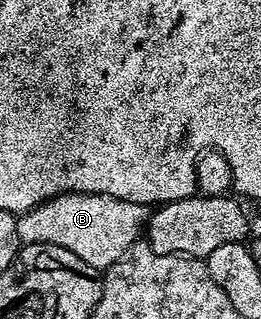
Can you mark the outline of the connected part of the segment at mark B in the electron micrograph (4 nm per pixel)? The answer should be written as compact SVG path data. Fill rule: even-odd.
M63 192L38 203L18 218L18 240L22 244L56 244L80 256L84 264L105 270L116 264L139 241L148 222L148 210L141 202L120 200L107 194Z

